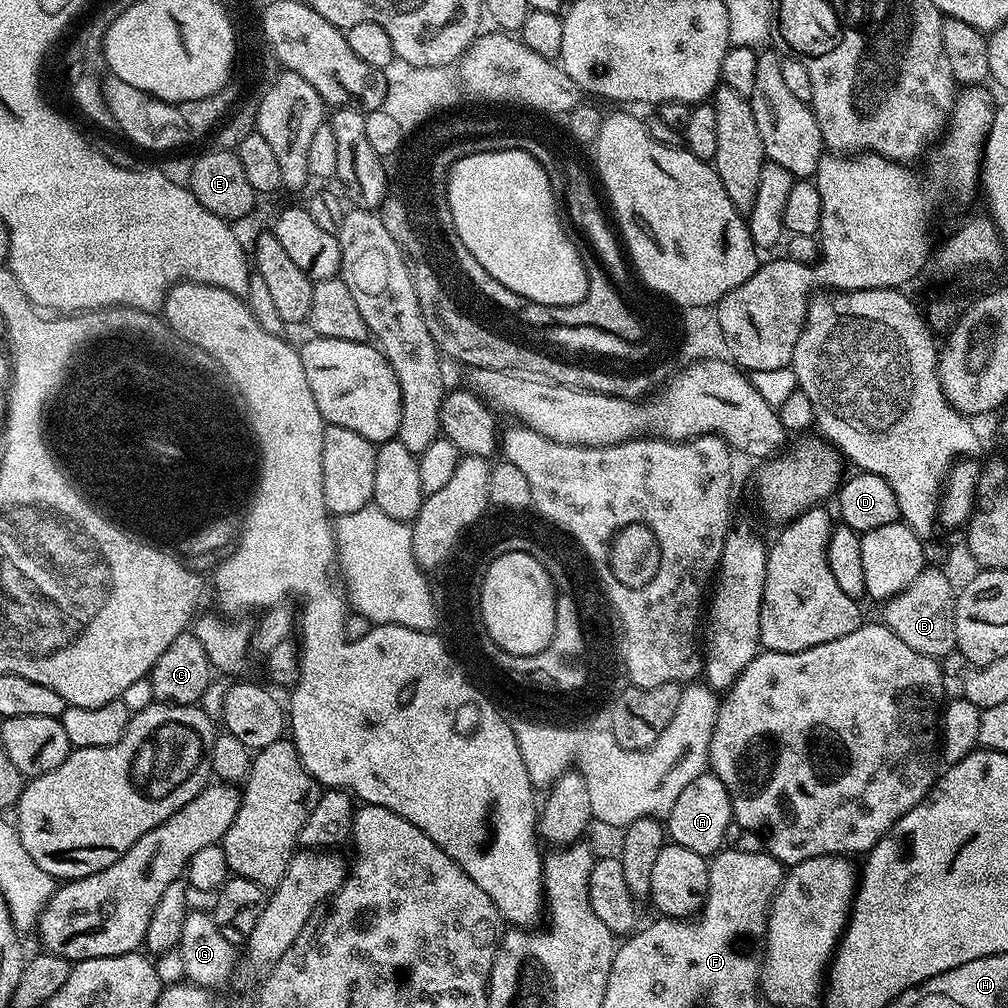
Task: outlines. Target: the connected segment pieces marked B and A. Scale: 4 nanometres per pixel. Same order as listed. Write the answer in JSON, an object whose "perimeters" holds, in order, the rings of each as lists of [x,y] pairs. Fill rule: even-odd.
{"perimeters":[[[[925,567],[923,572],[906,586],[897,596],[883,601],[884,616],[882,622],[910,650],[918,650],[918,654],[926,654],[937,658],[953,655],[956,646],[956,597],[957,589],[952,589],[952,580],[943,567]]],[[[706,771],[694,778],[694,782],[690,782],[682,794],[678,794],[678,802],[674,802],[674,810],[670,810],[666,818],[666,836],[671,843],[711,858],[725,847],[728,827],[733,827],[733,824],[730,794],[726,794],[726,786],[722,786],[722,782],[711,771]]]]}

